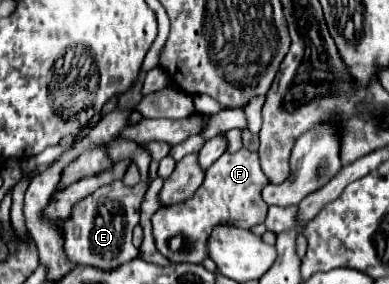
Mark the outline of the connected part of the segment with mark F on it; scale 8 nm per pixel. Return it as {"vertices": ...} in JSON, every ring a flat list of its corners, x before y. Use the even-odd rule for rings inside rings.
{"vertices":[[240,149,236,153,224,153,206,171,206,179,194,197,160,207,154,217,154,243,156,249,172,263,202,263,208,257,208,239,216,225,238,225,240,229,252,229,264,223,268,205,262,199,262,189,268,185,268,177,260,169,258,153]]}

